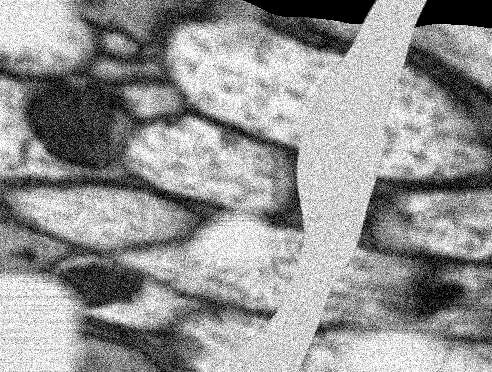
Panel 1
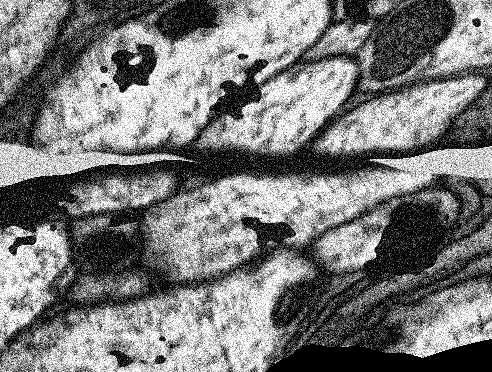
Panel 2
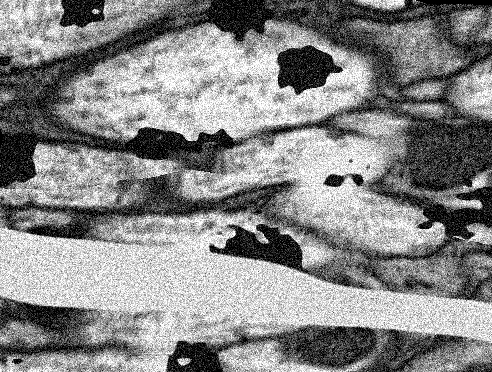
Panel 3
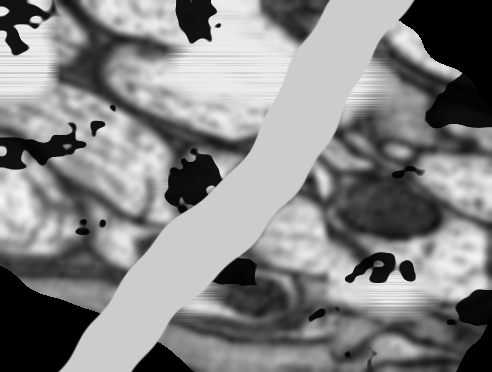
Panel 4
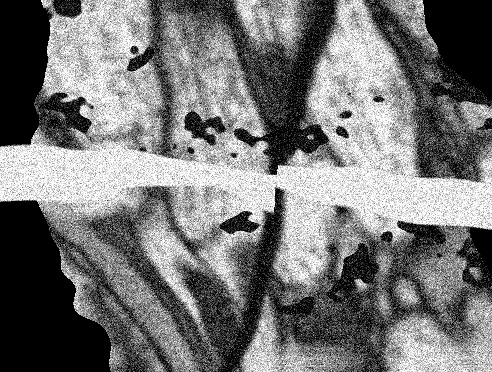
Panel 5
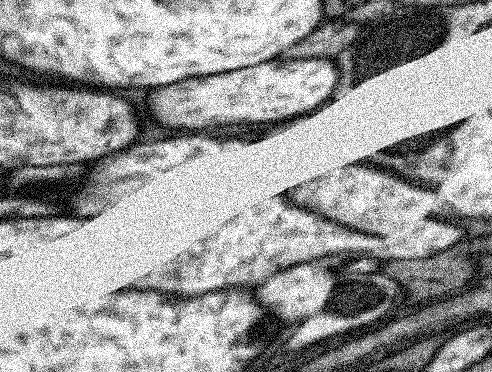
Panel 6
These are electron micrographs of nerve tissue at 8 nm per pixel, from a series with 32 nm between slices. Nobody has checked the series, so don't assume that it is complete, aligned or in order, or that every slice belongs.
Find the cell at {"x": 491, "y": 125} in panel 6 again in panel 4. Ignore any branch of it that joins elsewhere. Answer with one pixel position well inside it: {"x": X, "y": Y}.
{"x": 386, "y": 213}

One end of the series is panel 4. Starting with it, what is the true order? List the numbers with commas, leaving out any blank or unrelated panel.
4, 5, 1, 3, 6, 2

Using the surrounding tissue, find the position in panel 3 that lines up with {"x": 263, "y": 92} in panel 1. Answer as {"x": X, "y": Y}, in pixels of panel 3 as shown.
{"x": 237, "y": 90}

